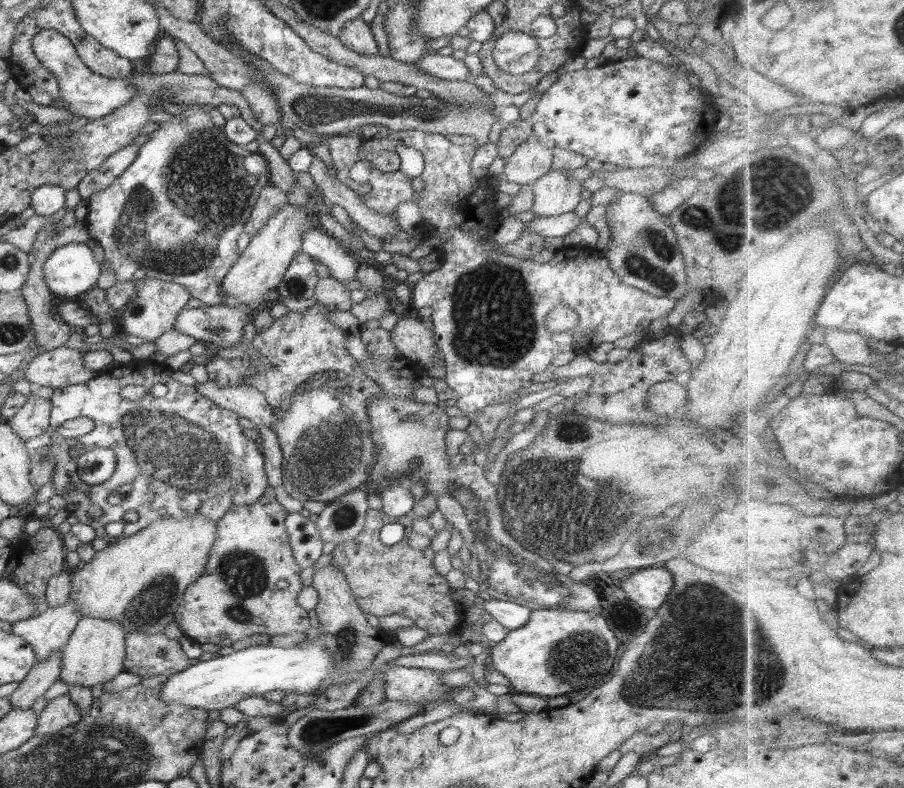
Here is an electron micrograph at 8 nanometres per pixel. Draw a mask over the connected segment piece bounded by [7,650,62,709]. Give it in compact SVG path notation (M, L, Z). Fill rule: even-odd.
M61 651L37 662L19 682L20 686L7 696L14 709L31 708L32 704L59 679L62 670Z

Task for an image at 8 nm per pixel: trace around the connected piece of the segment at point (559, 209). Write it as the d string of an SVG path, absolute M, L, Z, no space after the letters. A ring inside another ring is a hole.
M568 168L550 170L530 186L534 193L531 211L537 217L556 217L574 211L581 199L582 187L568 175Z

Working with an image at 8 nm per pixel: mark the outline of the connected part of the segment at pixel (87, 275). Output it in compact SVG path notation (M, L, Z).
M70 243L52 251L43 271L52 295L71 299L96 285L101 267L86 243Z

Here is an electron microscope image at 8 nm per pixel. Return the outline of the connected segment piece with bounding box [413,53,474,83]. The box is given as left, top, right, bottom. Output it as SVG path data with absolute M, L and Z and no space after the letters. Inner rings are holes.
M437 53L428 54L424 56L422 60L414 62L414 65L420 69L420 71L434 76L442 80L452 80L458 82L473 83L473 79L470 80L470 71L465 66L465 63L460 60L455 60L453 56L440 56Z

